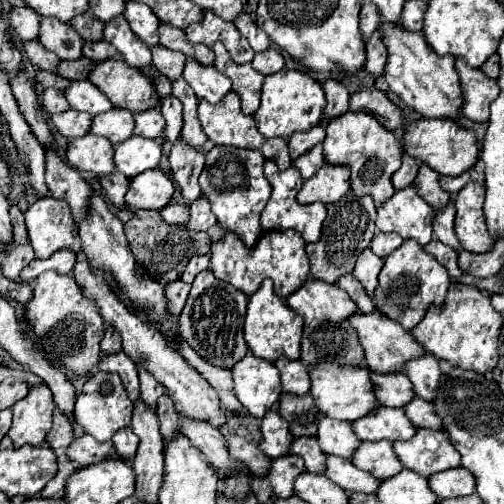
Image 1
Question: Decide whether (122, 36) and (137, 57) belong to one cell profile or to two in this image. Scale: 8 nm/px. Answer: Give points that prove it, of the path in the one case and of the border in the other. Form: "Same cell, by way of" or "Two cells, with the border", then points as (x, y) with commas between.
Same cell, by way of (128, 48)

